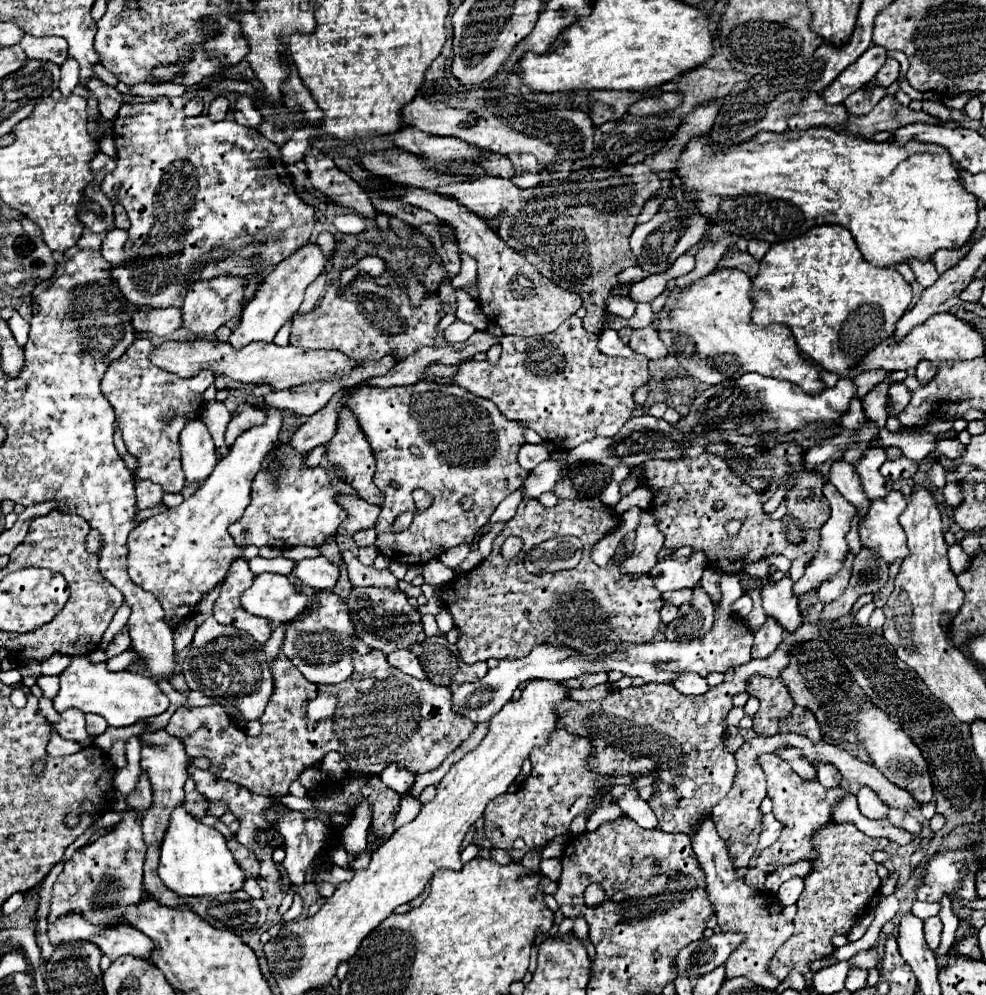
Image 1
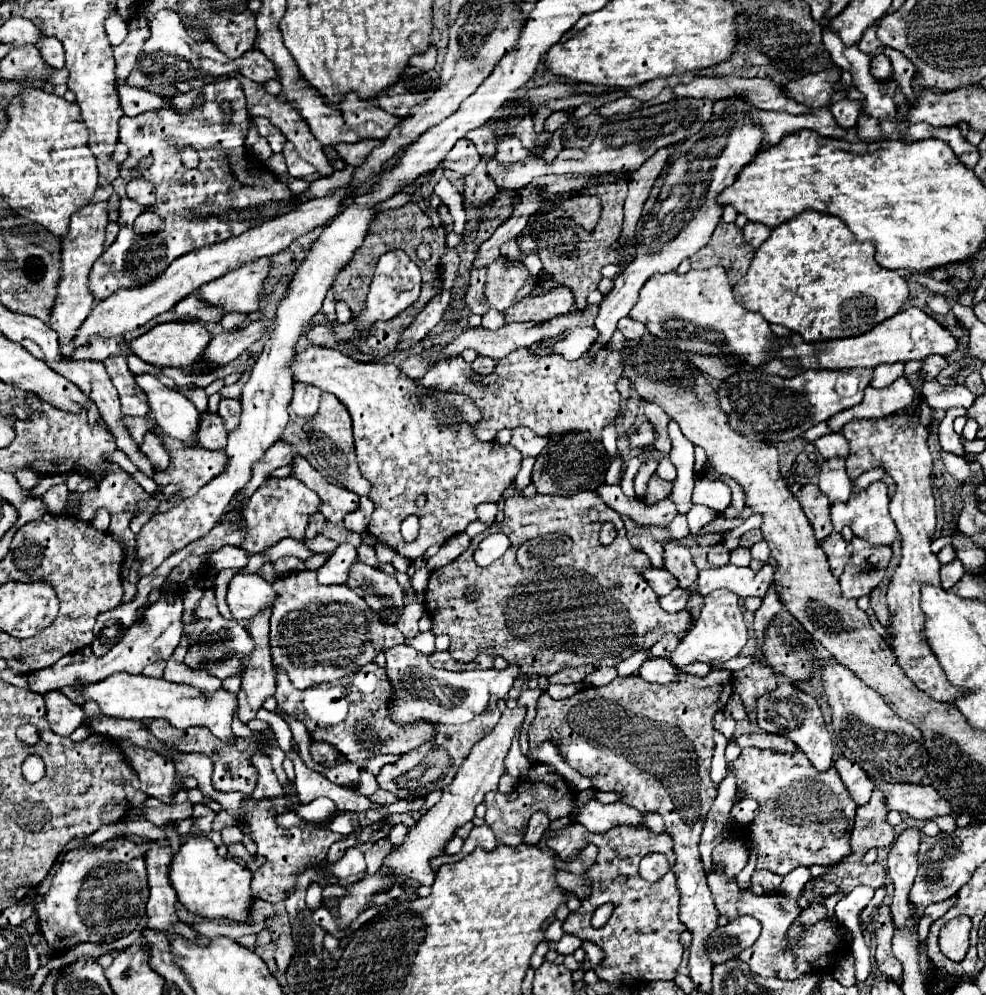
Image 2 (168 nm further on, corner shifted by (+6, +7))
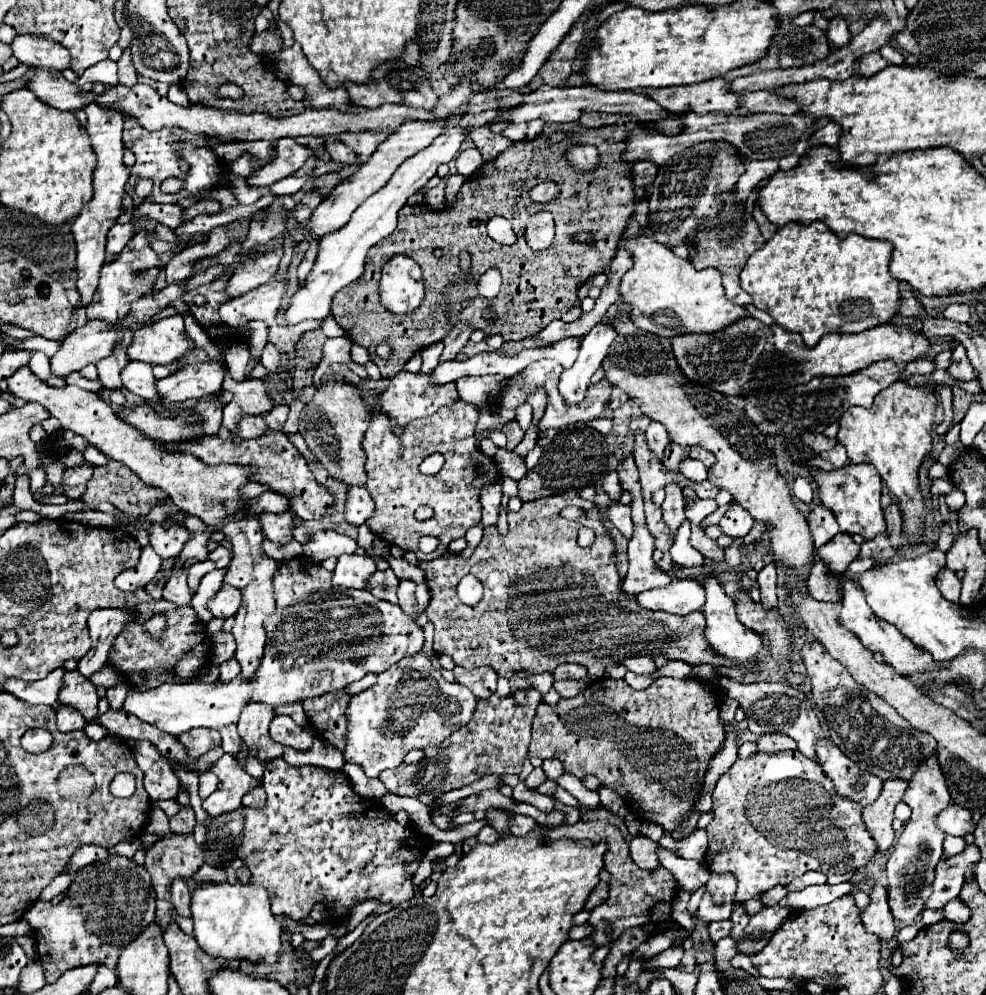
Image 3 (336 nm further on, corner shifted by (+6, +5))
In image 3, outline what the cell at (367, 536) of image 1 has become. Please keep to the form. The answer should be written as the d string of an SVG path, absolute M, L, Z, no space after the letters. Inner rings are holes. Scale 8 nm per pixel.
M362 486L348 488L348 500L346 500L346 508L344 508L346 522L358 528L358 526L366 524L370 514L374 514L374 500L370 498L368 490Z

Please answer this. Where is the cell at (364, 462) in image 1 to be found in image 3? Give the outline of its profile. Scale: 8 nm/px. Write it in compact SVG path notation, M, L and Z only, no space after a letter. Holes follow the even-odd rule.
M336 376L326 380L322 388L316 390L310 404L304 406L298 422L298 432L306 440L316 460L328 470L332 478L344 482L346 486L364 486L366 454L362 450L362 436L368 428L368 422L368 408L360 398L360 392L354 386L350 386L344 378Z

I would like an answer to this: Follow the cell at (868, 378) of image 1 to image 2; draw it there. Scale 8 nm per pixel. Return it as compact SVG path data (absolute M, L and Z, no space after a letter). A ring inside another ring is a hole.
M882 364L874 368L874 380L872 386L874 388L886 388L890 386L894 380L904 376L904 364Z

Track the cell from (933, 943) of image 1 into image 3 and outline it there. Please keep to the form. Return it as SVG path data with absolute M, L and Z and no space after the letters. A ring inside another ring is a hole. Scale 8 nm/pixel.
M956 898L956 900L950 900L942 908L942 916L948 918L948 920L954 920L954 922L966 922L970 918L970 910L960 898Z

